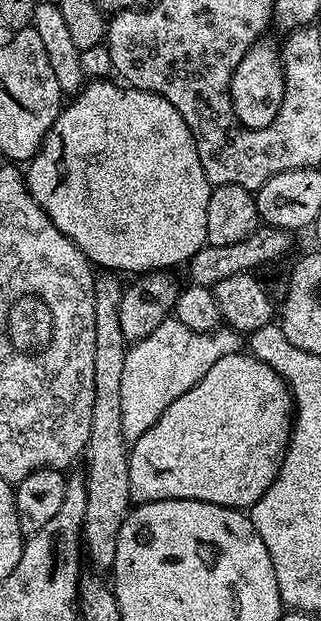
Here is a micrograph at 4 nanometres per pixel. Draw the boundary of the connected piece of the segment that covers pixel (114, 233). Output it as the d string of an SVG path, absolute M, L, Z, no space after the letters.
M88 81L83 87L67 100L66 106L61 110L60 116L46 133L38 153L26 163L26 182L28 191L34 201L50 217L50 221L66 236L88 259L89 263L109 272L136 271L132 273L147 273L150 271L163 271L173 269L179 265L187 264L198 249L202 249L208 241L206 237L206 205L210 205L210 193L213 184L209 183L206 173L202 169L202 161L198 157L196 138L192 131L182 121L182 113L166 101L166 97L155 95L149 91L139 91L136 87L121 85L112 81Z

